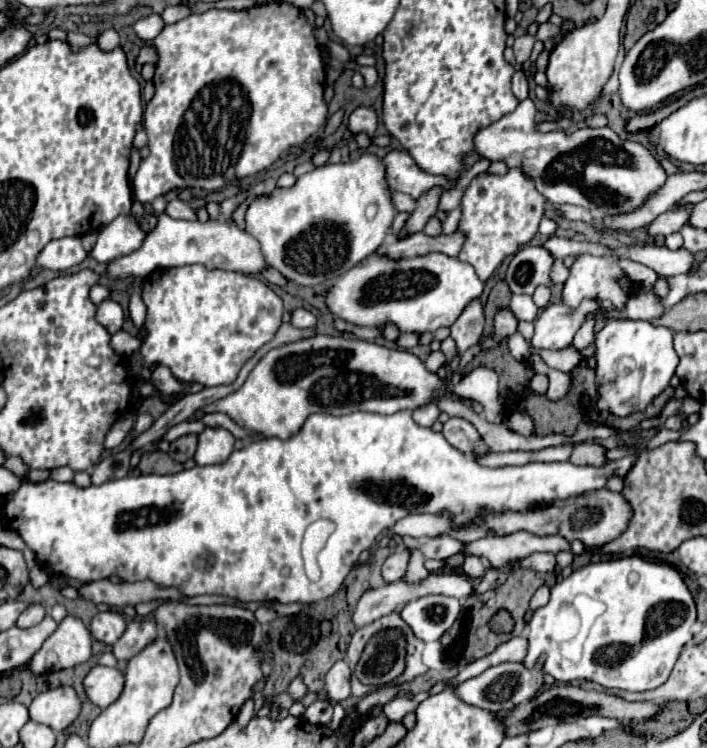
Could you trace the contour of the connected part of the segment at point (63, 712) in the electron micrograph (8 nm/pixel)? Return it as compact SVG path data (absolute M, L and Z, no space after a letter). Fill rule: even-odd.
M64 686L38 694L30 704L30 718L50 726L54 732L66 730L80 712L80 700L74 688Z

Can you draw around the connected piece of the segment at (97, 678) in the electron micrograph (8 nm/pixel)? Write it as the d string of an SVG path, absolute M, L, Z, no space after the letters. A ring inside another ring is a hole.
M94 666L84 678L84 690L88 700L98 708L108 708L122 692L124 676L118 668Z

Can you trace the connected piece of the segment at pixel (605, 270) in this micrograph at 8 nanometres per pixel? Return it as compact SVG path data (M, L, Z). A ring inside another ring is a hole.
M578 256L570 268L570 276L564 284L562 300L576 308L584 298L610 300L616 310L622 310L626 304L628 292L620 288L618 278L622 268L614 256Z

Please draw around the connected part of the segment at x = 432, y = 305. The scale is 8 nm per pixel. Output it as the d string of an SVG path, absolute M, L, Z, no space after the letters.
M440 252L416 256L410 260L388 260L370 254L362 264L342 274L328 290L326 304L330 312L356 326L376 326L394 322L400 332L434 332L440 326L452 326L464 308L480 300L484 282L466 262Z

